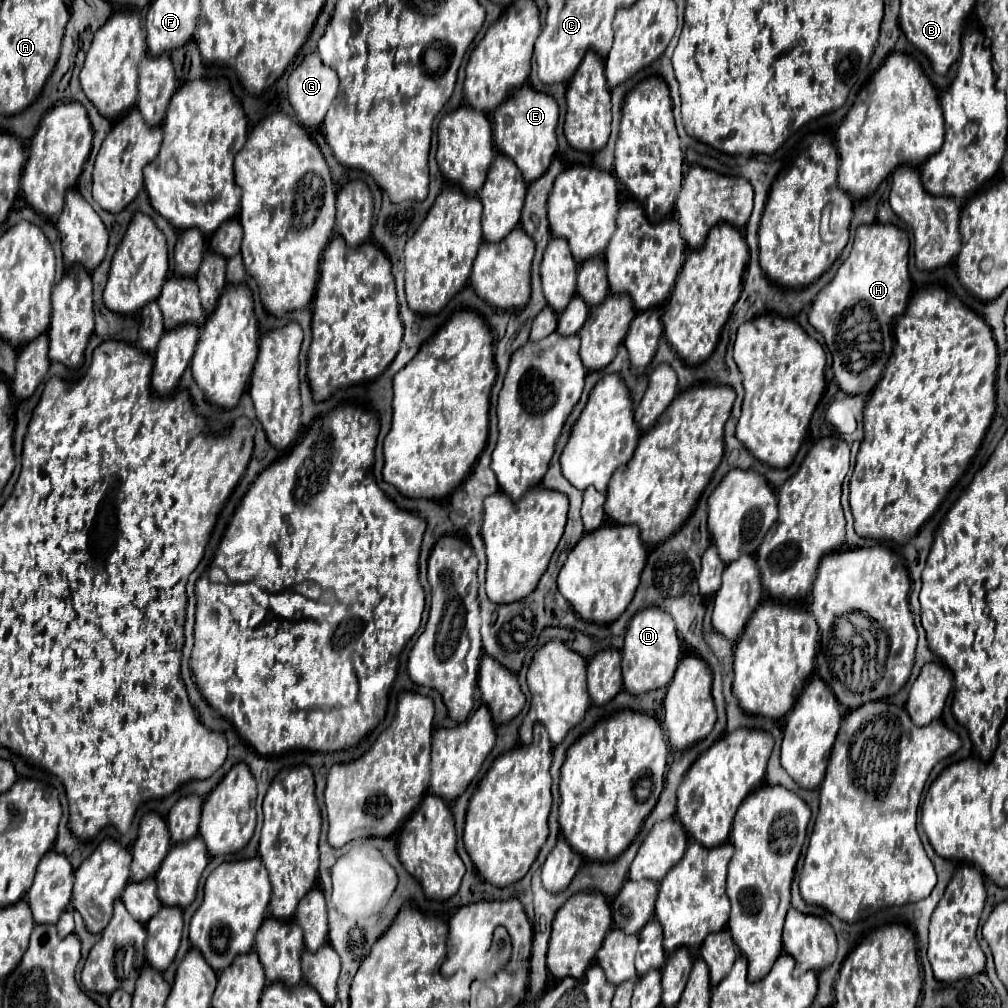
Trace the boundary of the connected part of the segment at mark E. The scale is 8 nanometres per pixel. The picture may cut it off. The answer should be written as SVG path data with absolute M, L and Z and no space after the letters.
M530 86L520 88L512 100L506 100L494 112L494 142L502 154L512 158L520 168L524 180L530 184L540 178L552 164L556 144L556 122L558 122L558 104L552 96L532 90Z

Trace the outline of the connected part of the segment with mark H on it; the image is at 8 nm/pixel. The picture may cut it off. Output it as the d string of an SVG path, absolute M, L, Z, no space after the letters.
M868 224L856 232L854 248L836 278L816 296L808 320L826 340L838 388L848 396L870 394L892 354L892 322L910 298L908 232L894 224Z

